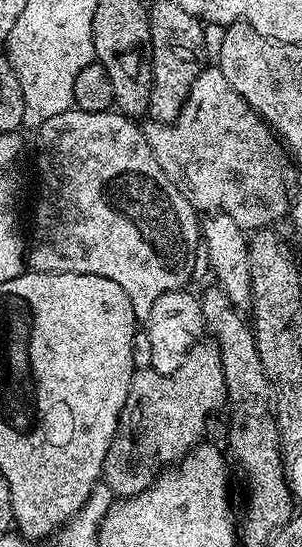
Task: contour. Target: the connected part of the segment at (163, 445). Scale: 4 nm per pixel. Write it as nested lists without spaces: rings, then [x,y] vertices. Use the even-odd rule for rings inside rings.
[[[212,343],[194,346],[182,367],[170,375],[162,375],[150,367],[136,369],[122,407],[116,438],[110,443],[110,451],[106,451],[103,484],[108,485],[117,498],[146,491],[166,467],[175,465],[205,440],[208,416],[225,404],[227,396],[222,359]]]

